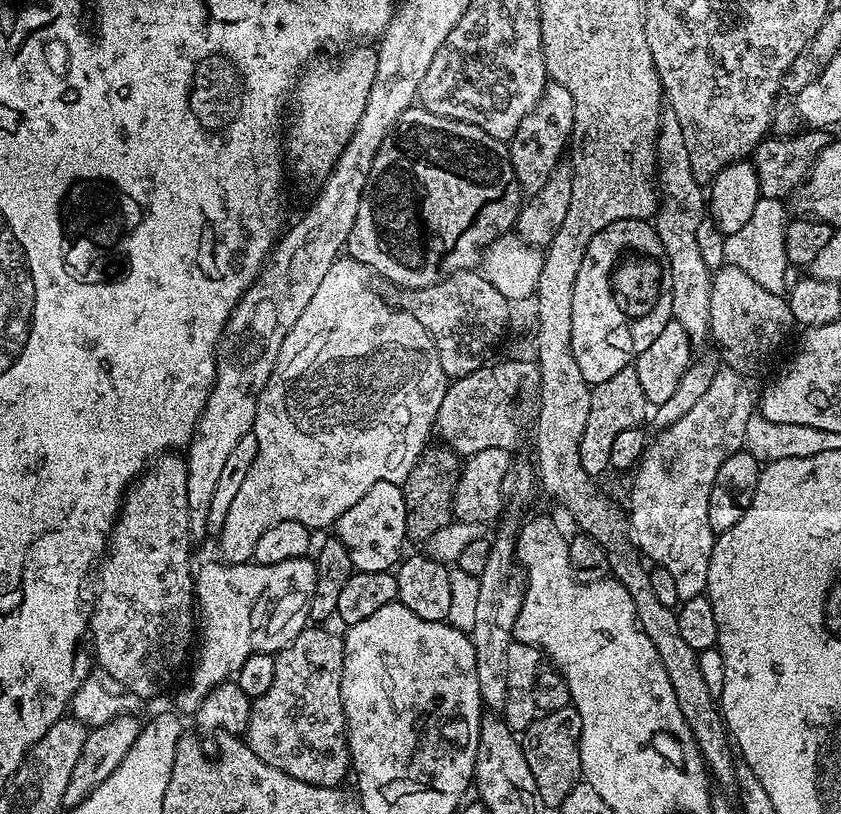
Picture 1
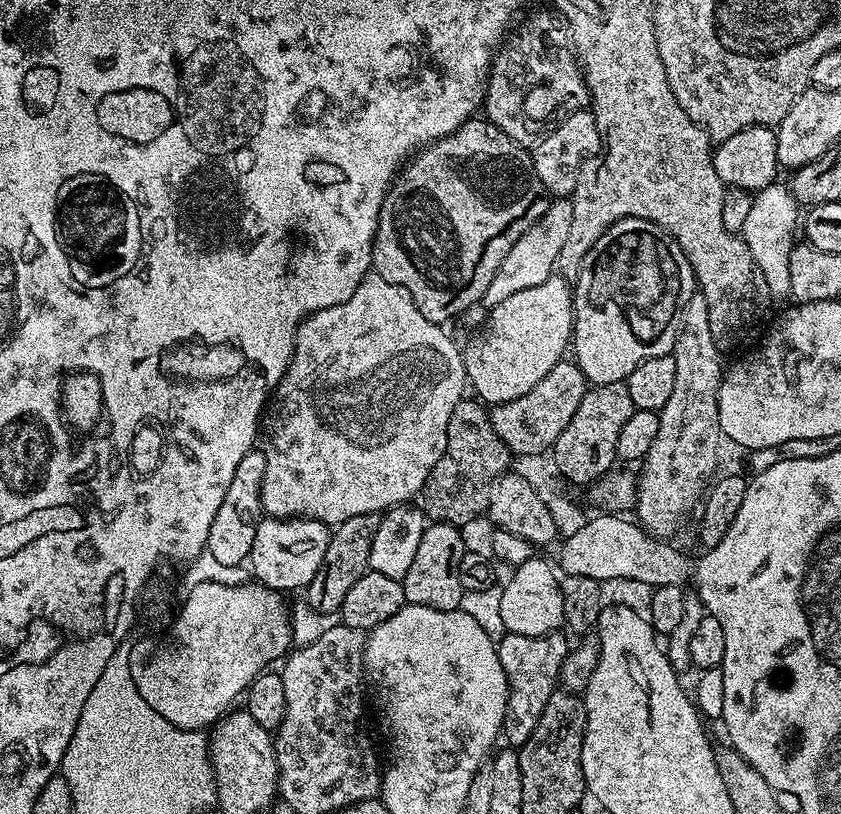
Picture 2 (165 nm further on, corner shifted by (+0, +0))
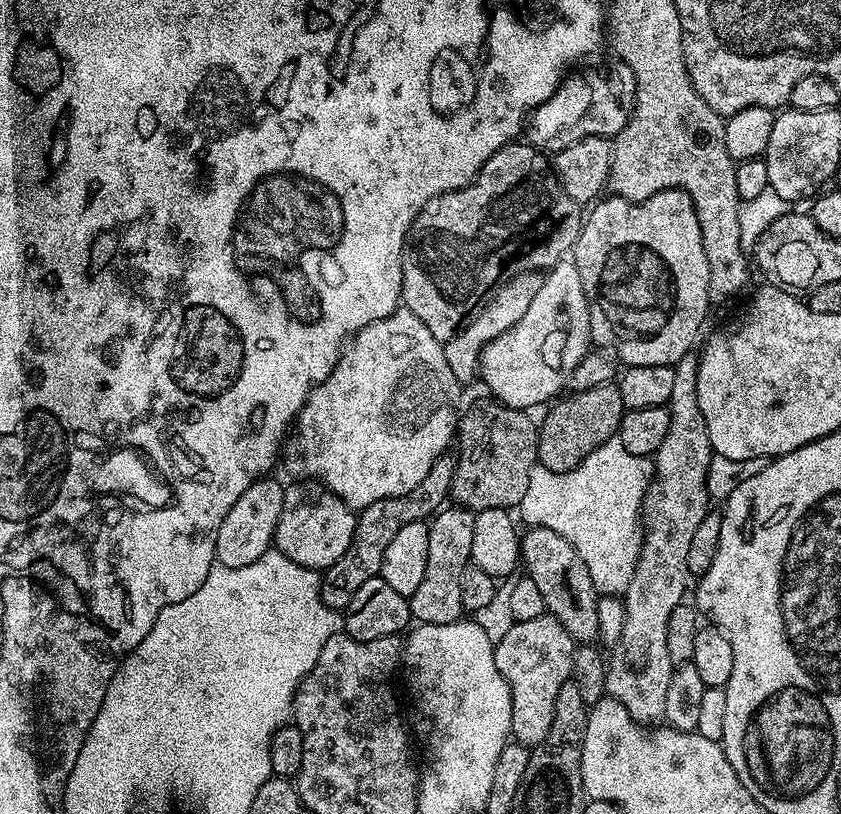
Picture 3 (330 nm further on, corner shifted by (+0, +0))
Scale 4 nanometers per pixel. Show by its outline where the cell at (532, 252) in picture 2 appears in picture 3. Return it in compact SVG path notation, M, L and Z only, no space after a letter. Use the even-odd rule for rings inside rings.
M523 272L512 276L484 301L480 311L457 336L443 341L446 362L450 362L450 370L454 370L454 378L458 378L460 385L468 386L472 379L474 381L477 379L480 371L480 355L484 352L484 348L502 334L506 334L506 330L513 328L518 318L526 314L530 302L534 302L538 290L542 290L543 281L544 276L540 272Z

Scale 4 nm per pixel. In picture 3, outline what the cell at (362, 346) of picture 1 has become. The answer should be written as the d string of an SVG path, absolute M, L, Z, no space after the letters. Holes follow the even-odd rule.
M397 307L396 311L391 312L386 318L378 322L370 322L362 331L357 332L348 341L344 351L340 353L340 360L334 366L332 373L312 389L302 410L296 415L290 435L282 445L282 464L284 460L284 468L292 475L292 478L317 480L319 484L328 487L335 496L340 496L342 502L349 504L353 510L370 506L370 502L378 502L382 498L398 498L410 494L414 486L418 486L418 482L422 482L422 478L430 474L438 457L449 451L448 443L451 440L453 443L457 435L458 411L456 412L456 407L460 404L460 392L462 392L462 385L458 382L458 378L454 378L454 370L450 370L450 362L446 362L442 341L434 338L434 334L430 334L430 330L426 330L426 326L422 326L422 322L418 322L418 318L414 318L414 314L407 308Z

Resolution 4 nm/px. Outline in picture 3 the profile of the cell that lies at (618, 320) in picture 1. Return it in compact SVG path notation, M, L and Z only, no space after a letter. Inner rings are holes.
M680 188L659 192L654 198L643 200L641 204L635 204L633 200L627 200L621 196L609 195L608 200L604 199L597 199L591 205L592 213L589 216L587 213L574 249L574 263L578 270L578 278L582 278L582 290L588 299L592 343L597 349L615 356L621 365L630 368L634 366L666 366L667 364L674 366L683 356L689 355L697 347L698 341L701 339L700 327L703 326L704 319L708 316L708 308L710 309L708 295L710 294L712 271L710 262L706 258L706 250L702 246L702 226L698 226L698 214L694 210L694 202L690 198L690 194L686 194Z

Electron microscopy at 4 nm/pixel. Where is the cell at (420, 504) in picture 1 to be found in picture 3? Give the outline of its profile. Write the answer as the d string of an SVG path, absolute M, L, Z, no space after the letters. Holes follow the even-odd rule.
M487 398L476 404L468 413L458 420L458 444L460 452L456 456L456 469L452 475L451 499L459 507L467 508L473 513L480 513L487 508L515 509L526 498L526 486L530 486L530 470L538 463L536 459L536 438L538 424L531 420L527 411L511 408L495 398Z

